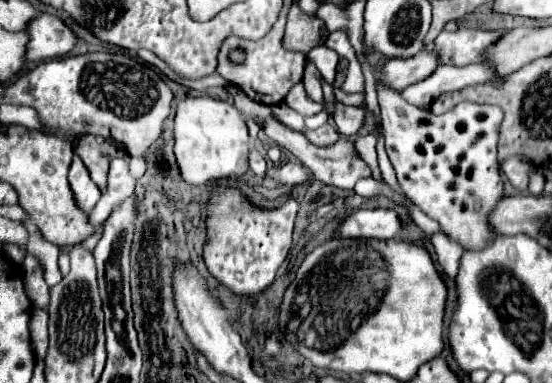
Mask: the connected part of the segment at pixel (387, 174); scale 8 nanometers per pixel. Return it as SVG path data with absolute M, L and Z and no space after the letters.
M382 136L378 138L378 162L380 162L382 178L390 184L392 192L400 194L400 192L402 192L402 188L400 188L400 184L398 184L398 180L396 180L396 174L394 174L394 168L392 168L392 164L390 164L388 156L386 156L386 150L384 150L384 138L382 138Z

